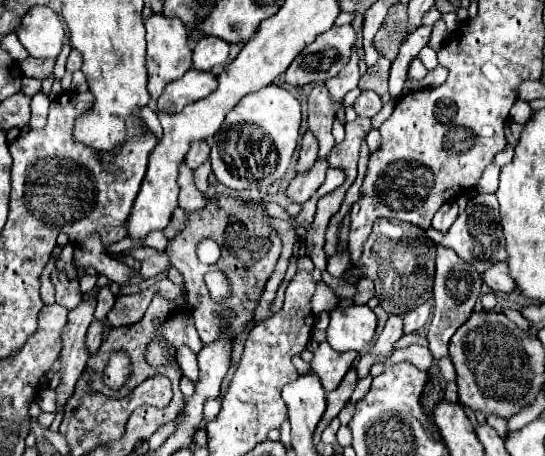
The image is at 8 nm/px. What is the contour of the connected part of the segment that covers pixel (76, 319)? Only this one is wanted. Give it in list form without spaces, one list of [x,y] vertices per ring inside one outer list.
[[[98,275],[96,287],[84,293],[82,303],[68,313],[68,323],[62,329],[62,367],[60,367],[60,385],[56,387],[56,413],[66,405],[66,401],[74,393],[74,385],[84,371],[88,361],[88,351],[84,345],[88,325],[92,323],[92,313],[96,307],[96,295],[102,287],[108,287],[112,281],[104,275]]]

